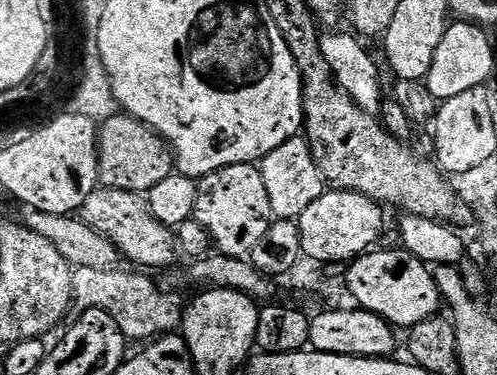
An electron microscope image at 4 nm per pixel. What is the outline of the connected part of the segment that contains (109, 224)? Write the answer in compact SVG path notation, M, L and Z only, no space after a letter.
M96 188L88 199L84 199L80 219L88 227L104 234L116 246L119 254L126 256L127 253L142 265L170 265L174 261L174 253L176 257L175 230L153 214L147 198L141 193Z

